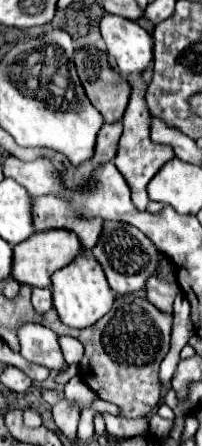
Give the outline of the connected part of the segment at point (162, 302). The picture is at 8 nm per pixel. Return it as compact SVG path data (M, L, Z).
M156 273L156 275L152 275L152 279L148 279L146 293L148 293L148 301L152 305L156 305L164 313L172 313L172 303L178 293L178 285L176 283L170 285L166 281L160 281L158 273Z

